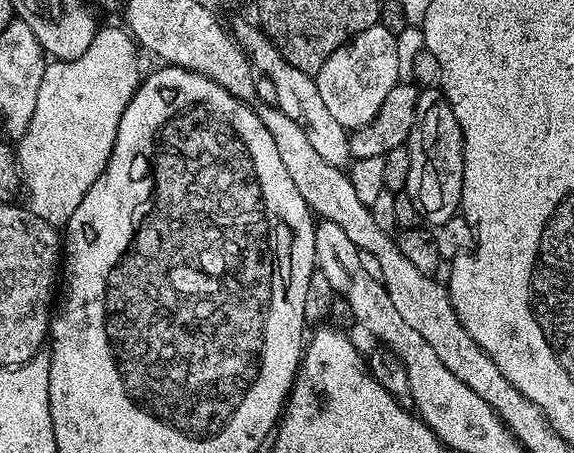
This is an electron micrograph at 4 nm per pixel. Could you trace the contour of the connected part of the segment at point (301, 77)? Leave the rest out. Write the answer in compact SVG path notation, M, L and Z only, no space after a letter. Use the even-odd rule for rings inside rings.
M251 23L236 24L235 27L232 27L232 34L238 45L246 52L246 57L250 60L255 72L259 76L266 75L267 81L274 86L275 100L273 99L273 102L278 110L288 117L292 117L292 121L296 121L296 125L300 125L306 130L306 136L312 149L316 149L316 153L320 153L320 157L324 157L324 161L328 161L328 165L341 169L349 168L352 156L348 131L337 124L335 118L328 113L327 106L324 105L315 83L315 76L296 69L296 65L288 65L288 61L284 61L284 57L278 52L274 42L266 36L261 26Z

